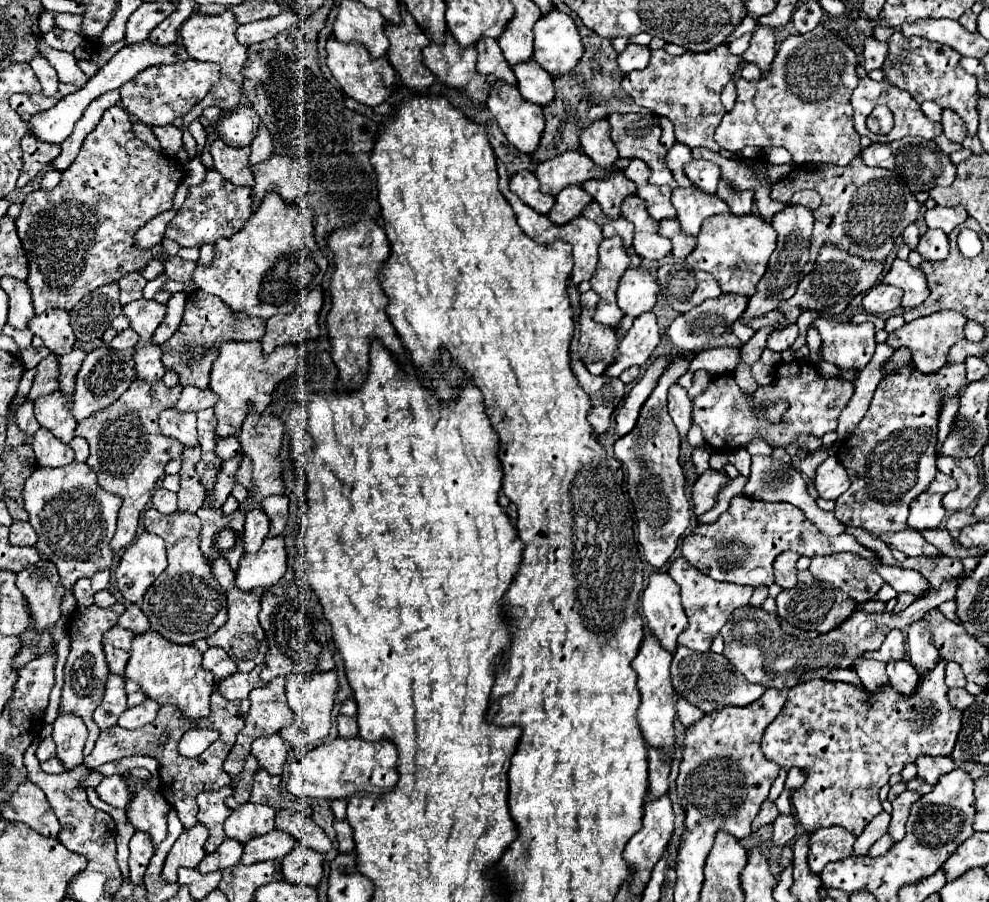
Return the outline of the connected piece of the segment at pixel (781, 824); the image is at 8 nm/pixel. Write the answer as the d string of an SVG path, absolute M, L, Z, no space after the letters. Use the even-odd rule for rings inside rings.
M779 815L773 823L773 845L783 847L789 845L795 837L795 819L791 815Z

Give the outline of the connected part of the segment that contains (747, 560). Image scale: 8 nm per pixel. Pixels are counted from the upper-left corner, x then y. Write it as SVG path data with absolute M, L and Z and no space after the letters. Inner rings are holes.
M737 495L733 497L729 509L721 513L715 523L709 525L697 523L693 531L687 537L683 537L681 543L683 557L711 579L751 585L751 587L759 587L759 585L769 587L773 583L771 567L775 557L783 551L795 551L805 557L851 551L867 561L875 561L875 571L885 579L885 583L889 583L899 593L907 591L913 595L921 595L925 589L929 589L929 583L921 573L903 567L885 565L881 557L877 557L871 549L863 547L853 535L847 533L835 537L823 535L813 523L807 521L803 511L791 503L767 503L767 501L755 501L745 495Z

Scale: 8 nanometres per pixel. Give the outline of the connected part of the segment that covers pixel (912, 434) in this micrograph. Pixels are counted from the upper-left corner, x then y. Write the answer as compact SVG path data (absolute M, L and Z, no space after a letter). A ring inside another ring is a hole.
M945 365L937 373L901 369L883 377L871 405L847 441L837 447L837 457L849 473L851 487L835 501L835 517L843 525L863 527L875 537L907 527L909 503L933 481L937 417L945 397L959 395L965 383L965 365Z

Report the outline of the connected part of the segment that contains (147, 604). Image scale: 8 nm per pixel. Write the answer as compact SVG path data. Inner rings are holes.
M151 507L143 515L143 525L147 531L163 537L169 559L169 567L155 579L155 583L141 599L141 609L151 621L151 629L167 641L179 645L191 645L197 639L209 637L227 619L227 599L199 549L199 517L183 511L163 515L155 507Z

